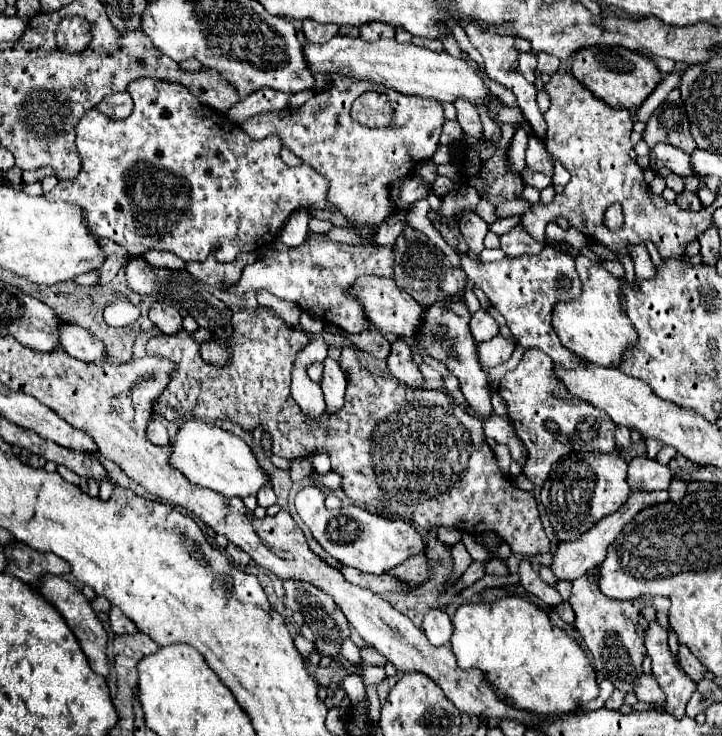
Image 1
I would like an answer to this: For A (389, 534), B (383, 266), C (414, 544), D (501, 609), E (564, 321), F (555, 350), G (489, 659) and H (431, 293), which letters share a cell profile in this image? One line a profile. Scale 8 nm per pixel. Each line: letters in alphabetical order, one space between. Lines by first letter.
A C
B
D G
E
F
H

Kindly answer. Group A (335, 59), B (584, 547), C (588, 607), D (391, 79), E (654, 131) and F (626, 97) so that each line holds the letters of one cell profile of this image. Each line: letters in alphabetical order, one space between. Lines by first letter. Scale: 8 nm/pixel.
A D
B
C
E
F

